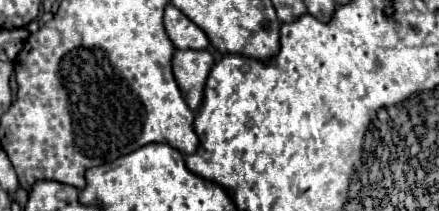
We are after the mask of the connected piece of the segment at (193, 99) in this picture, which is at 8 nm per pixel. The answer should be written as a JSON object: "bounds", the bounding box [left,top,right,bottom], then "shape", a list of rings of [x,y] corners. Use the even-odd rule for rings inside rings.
{"bounds":[172,51,214,113],"shape":[[[176,51],[172,59],[174,77],[178,81],[178,87],[182,91],[182,97],[190,105],[194,113],[200,111],[202,99],[204,99],[204,87],[206,79],[210,75],[210,69],[214,65],[214,59],[208,51]]]}

